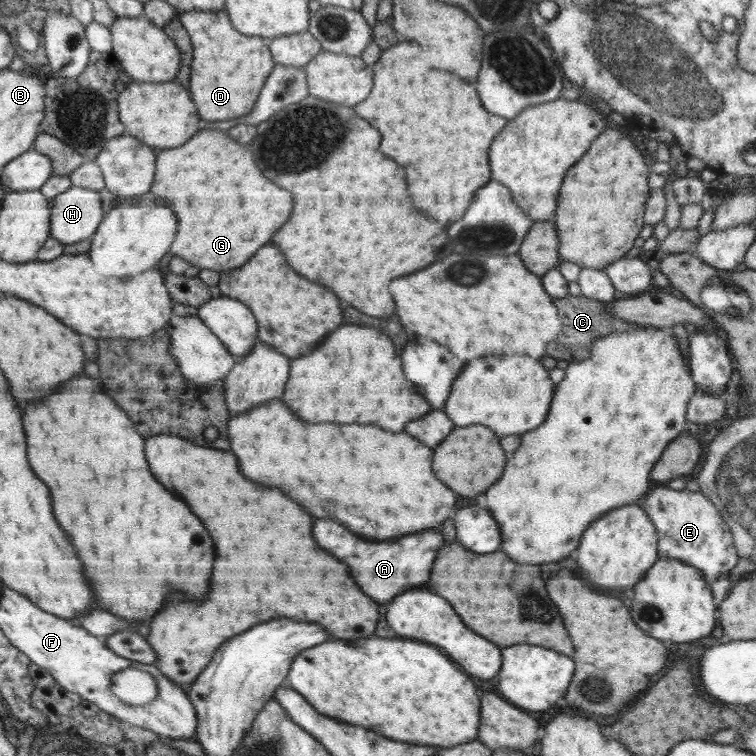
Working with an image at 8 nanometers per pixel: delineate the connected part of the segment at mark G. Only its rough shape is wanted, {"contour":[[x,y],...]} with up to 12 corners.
{"contour":[[225,131],[156,156],[169,251],[201,270],[248,262],[294,198]]}

